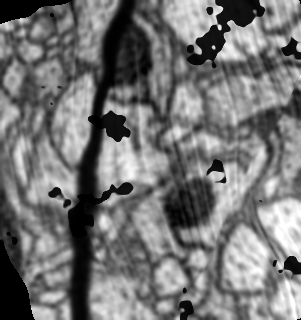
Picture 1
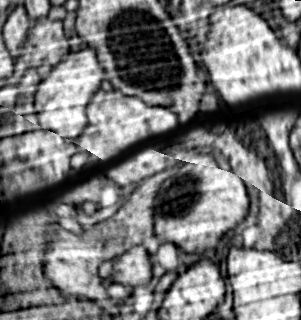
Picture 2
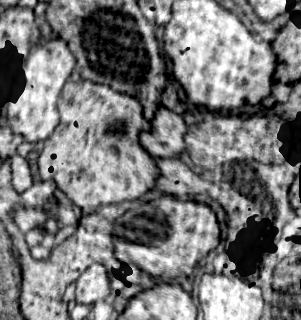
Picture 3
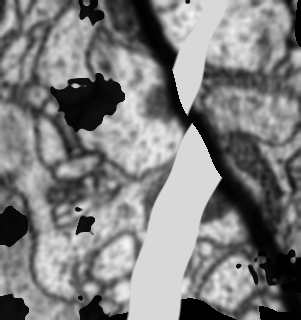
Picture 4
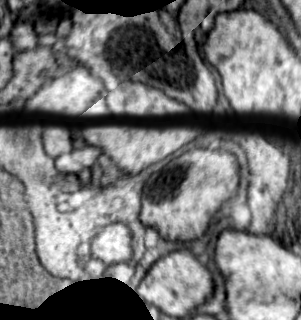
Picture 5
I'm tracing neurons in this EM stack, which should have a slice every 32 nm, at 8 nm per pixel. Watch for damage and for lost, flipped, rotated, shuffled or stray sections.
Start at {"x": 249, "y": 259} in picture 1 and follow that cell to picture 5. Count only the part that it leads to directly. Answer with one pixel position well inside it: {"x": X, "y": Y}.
{"x": 170, "y": 289}

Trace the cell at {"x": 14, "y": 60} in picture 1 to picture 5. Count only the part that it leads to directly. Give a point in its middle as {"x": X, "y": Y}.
{"x": 3, "y": 55}

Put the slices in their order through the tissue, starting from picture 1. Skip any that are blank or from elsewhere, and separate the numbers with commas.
1, 2, 3, 4, 5

